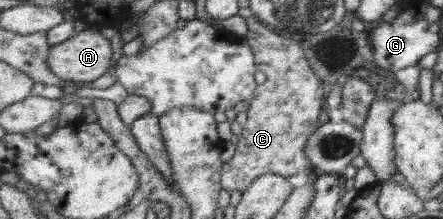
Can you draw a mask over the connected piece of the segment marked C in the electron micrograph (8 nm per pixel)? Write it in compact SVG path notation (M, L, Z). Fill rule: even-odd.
M253 16L245 18L245 21L248 26L248 32L245 36L248 47L255 55L254 59L258 70L261 70L266 78L263 84L255 87L248 100L247 120L245 126L242 127L233 158L221 166L221 186L229 193L234 190L241 191L241 193L247 191L255 178L267 173L284 177L290 177L293 174L299 174L299 172L310 175L312 166L309 157L305 155L305 146L307 146L309 136L321 126L319 116L321 116L321 110L323 110L326 100L323 89L324 82L309 66L307 54L305 54L307 51L301 48L299 42L295 42L284 33L273 30Z

